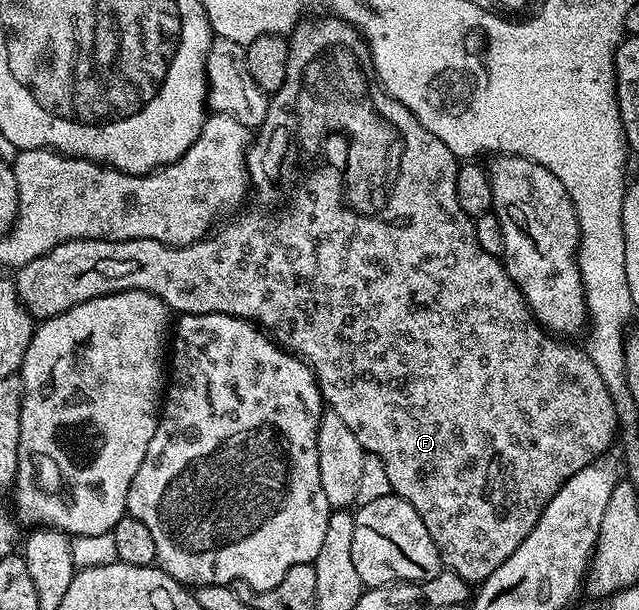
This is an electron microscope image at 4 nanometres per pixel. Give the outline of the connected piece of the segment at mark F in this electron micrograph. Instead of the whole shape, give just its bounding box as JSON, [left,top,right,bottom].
[16,17,620,585]

